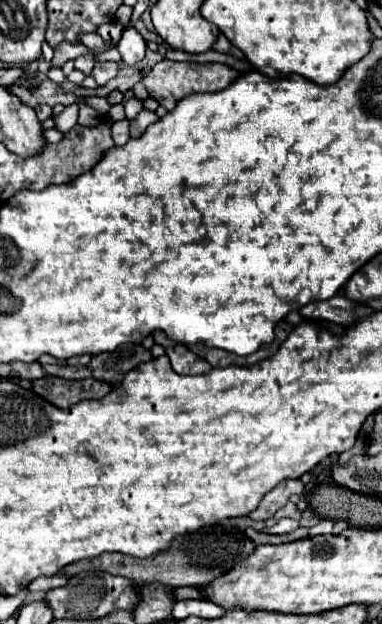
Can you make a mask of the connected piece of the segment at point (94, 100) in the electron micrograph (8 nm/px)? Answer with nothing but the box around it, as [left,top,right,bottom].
[85,96,111,115]

